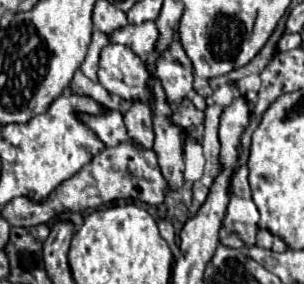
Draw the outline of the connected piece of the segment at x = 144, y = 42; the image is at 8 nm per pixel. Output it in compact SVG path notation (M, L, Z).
M147 21L141 25L127 25L111 35L113 43L121 43L121 45L131 47L133 53L139 55L141 59L153 51L157 39L159 39L159 31L153 21Z

